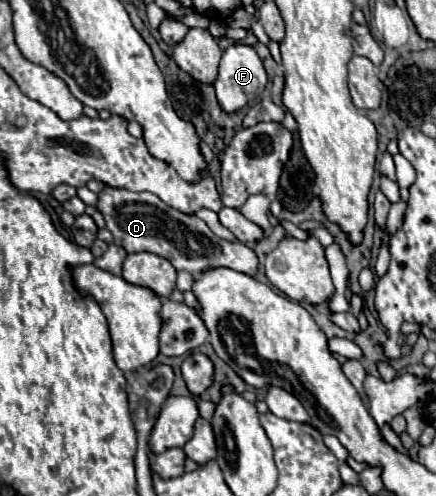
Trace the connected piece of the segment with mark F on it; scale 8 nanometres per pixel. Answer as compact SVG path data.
M235 42L233 46L229 46L221 56L219 76L213 86L217 90L217 100L219 100L221 108L229 114L243 108L251 98L257 98L267 86L267 74L265 74L265 66L263 66L259 54L255 52L255 48L241 44L241 42Z

